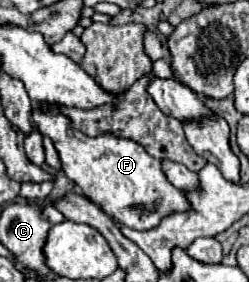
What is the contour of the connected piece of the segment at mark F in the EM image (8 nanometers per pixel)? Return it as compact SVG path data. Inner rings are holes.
M52 105L48 111L34 107L32 121L42 135L52 139L66 177L80 187L80 193L86 199L96 203L120 225L138 231L148 231L154 229L170 213L190 209L190 201L186 199L186 195L174 185L170 185L170 181L166 179L162 163L150 157L146 149L142 149L142 145L138 145L136 141L122 139L112 133L88 137L76 131L70 125L70 119L58 113L56 105Z

